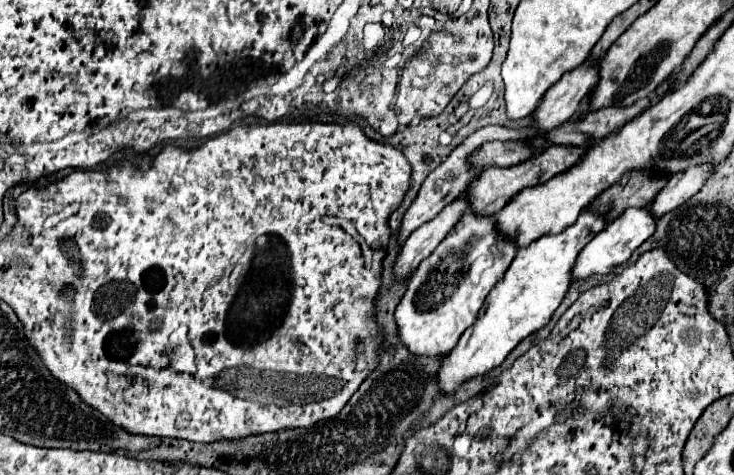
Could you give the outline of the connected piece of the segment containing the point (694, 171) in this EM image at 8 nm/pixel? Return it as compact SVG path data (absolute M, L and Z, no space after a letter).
M695 166L685 170L683 174L675 174L665 188L659 190L657 198L651 202L653 218L661 218L663 214L679 208L685 200L689 200L697 190L701 190L703 182L709 178L713 168L709 166Z

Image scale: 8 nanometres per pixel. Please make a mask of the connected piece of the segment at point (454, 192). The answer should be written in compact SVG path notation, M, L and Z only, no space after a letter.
M485 126L485 128L477 130L475 134L471 134L465 142L461 142L461 144L447 156L447 160L445 160L443 164L439 164L439 166L425 178L425 182L421 184L421 188L419 188L419 192L417 192L417 198L413 200L413 204L409 206L409 210L405 212L405 216L403 216L403 220L401 220L401 228L399 228L397 242L407 240L413 230L417 230L419 226L423 226L423 224L429 222L431 218L435 218L449 202L453 202L455 198L461 196L461 190L465 190L467 184L469 184L469 182L473 180L473 176L475 176L471 164L467 162L467 156L469 156L475 148L479 148L481 144L485 144L485 142L489 142L489 140L521 140L521 138L531 136L531 134L533 134L531 128L509 130L509 128L503 128L503 126Z

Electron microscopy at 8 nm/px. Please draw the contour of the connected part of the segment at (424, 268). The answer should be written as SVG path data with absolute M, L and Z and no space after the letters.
M471 212L463 214L457 226L447 234L445 240L433 250L429 258L425 258L419 268L411 274L407 282L407 292L395 310L395 320L399 328L399 338L415 356L445 356L457 344L457 338L471 326L477 318L477 310L483 306L489 290L501 280L501 274L509 268L509 262L515 258L515 246L509 240L503 240L495 232L495 218L477 218Z

